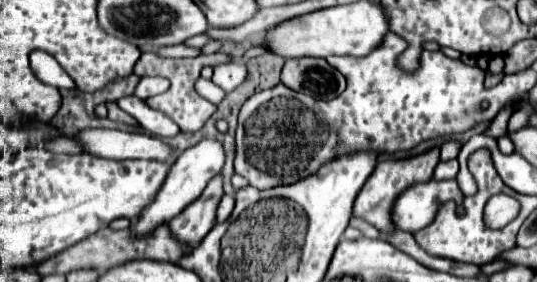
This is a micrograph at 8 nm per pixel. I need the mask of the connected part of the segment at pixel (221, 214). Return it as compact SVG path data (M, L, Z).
M223 195L223 197L221 197L221 203L219 203L219 207L217 207L217 223L223 223L223 221L231 215L233 205L235 205L233 195Z

